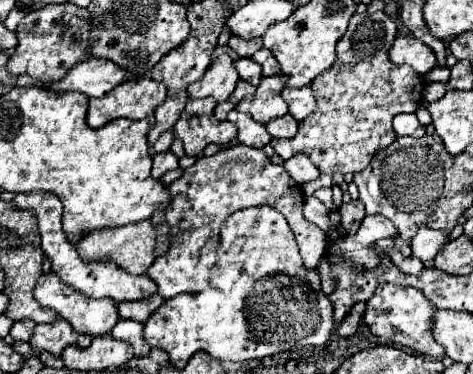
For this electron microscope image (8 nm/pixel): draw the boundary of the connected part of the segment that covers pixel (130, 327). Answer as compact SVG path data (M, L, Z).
M119 320L113 330L125 330L125 334L123 334L121 340L125 340L127 344L133 346L135 358L143 358L143 356L149 354L151 348L143 340L143 324L141 322L135 322L135 320Z

